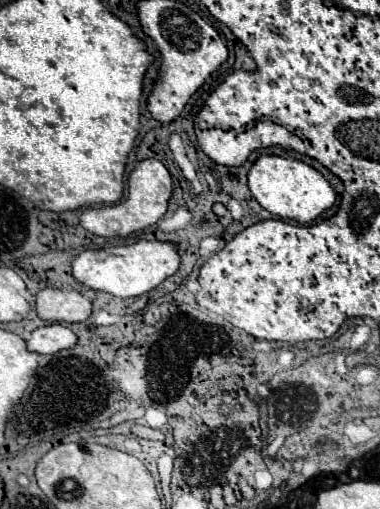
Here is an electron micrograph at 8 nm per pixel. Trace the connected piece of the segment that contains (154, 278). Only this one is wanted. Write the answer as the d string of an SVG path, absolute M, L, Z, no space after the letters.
M139 240L129 246L113 246L105 250L85 250L71 262L71 274L77 282L89 286L91 290L101 290L119 298L135 298L157 288L165 278L179 270L177 244L169 242L149 242Z

